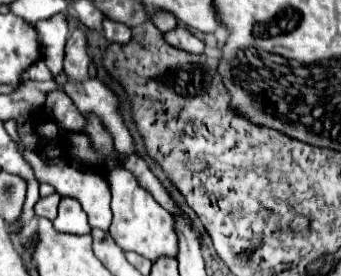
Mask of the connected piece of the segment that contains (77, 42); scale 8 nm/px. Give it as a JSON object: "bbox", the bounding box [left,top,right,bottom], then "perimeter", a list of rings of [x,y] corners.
{"bbox":[64,29,90,81],"perimeter":[[[74,29],[68,35],[66,55],[64,55],[64,73],[70,81],[84,81],[88,79],[88,65],[90,57],[86,53],[86,35],[82,29]]]}

